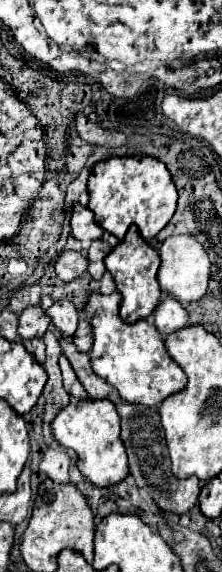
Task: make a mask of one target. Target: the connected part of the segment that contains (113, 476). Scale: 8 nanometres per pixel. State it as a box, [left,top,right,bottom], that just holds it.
[51,355,129,487]

